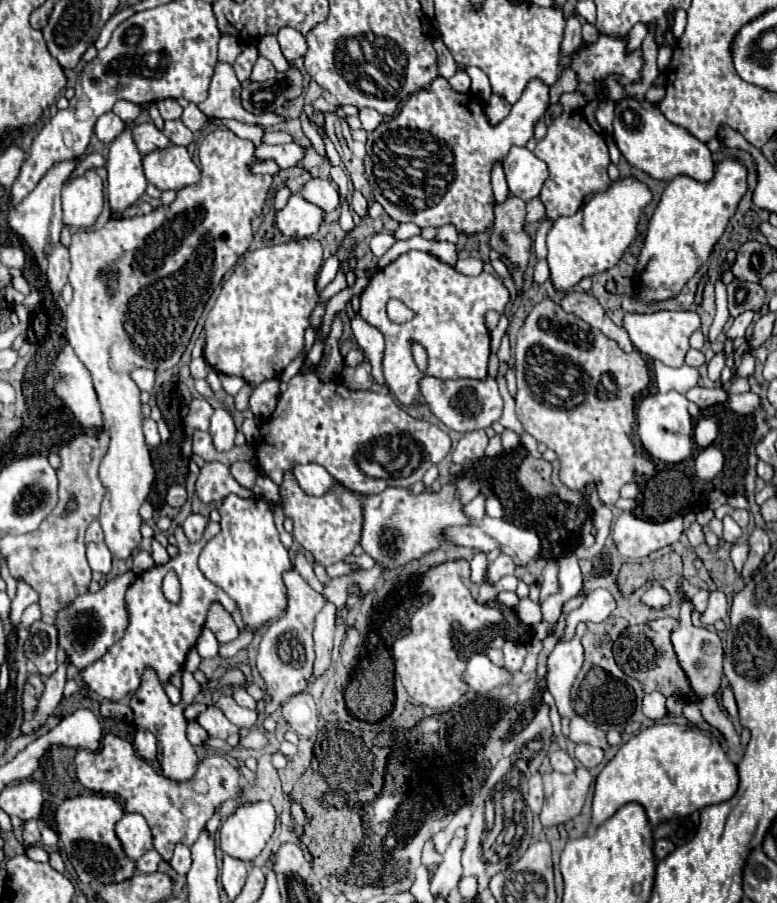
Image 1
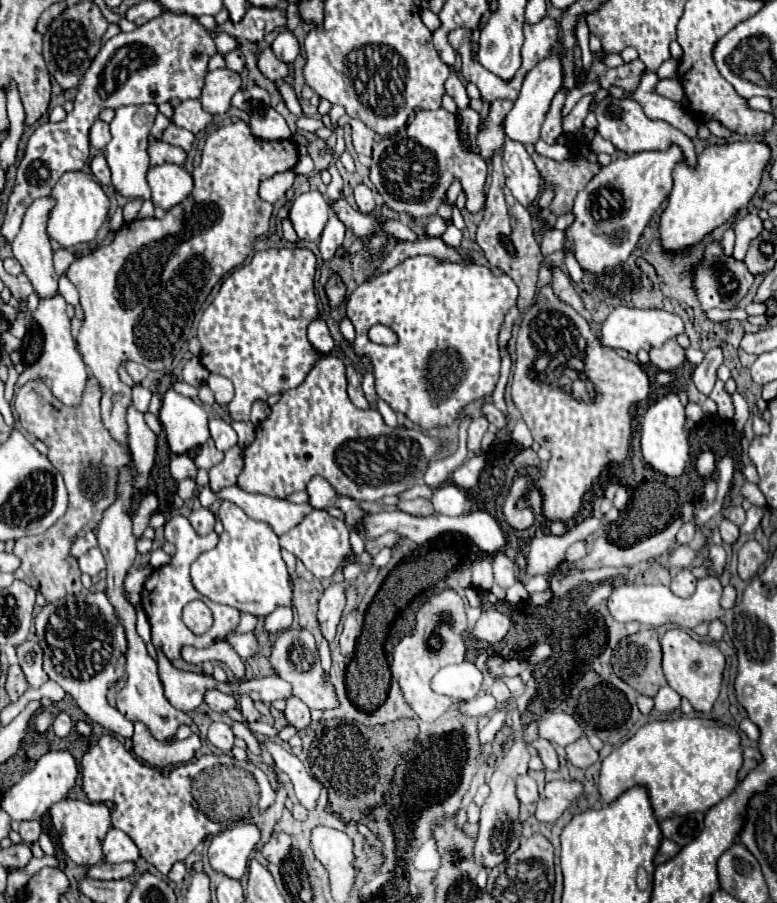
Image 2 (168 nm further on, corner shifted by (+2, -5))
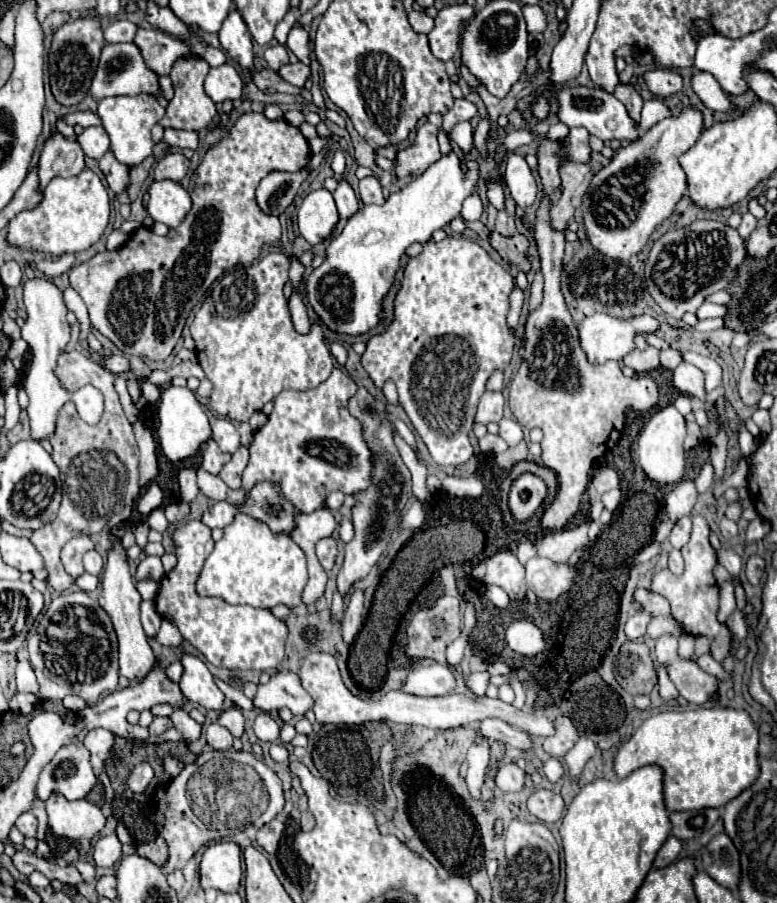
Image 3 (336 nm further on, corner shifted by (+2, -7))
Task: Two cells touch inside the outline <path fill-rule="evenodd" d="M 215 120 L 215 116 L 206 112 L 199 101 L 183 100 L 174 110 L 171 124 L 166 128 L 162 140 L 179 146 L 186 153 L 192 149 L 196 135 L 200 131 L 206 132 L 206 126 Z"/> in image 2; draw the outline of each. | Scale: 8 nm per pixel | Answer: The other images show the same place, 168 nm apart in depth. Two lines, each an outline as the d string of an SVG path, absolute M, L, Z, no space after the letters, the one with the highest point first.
M183 100L174 110L171 123L184 128L192 134L197 135L200 131L206 132L206 126L215 120L215 116L206 112L199 101Z
M171 123L168 128L166 128L161 139L164 140L164 142L168 142L168 144L173 144L173 146L179 146L188 153L190 149L192 149L193 142L196 140L196 135Z

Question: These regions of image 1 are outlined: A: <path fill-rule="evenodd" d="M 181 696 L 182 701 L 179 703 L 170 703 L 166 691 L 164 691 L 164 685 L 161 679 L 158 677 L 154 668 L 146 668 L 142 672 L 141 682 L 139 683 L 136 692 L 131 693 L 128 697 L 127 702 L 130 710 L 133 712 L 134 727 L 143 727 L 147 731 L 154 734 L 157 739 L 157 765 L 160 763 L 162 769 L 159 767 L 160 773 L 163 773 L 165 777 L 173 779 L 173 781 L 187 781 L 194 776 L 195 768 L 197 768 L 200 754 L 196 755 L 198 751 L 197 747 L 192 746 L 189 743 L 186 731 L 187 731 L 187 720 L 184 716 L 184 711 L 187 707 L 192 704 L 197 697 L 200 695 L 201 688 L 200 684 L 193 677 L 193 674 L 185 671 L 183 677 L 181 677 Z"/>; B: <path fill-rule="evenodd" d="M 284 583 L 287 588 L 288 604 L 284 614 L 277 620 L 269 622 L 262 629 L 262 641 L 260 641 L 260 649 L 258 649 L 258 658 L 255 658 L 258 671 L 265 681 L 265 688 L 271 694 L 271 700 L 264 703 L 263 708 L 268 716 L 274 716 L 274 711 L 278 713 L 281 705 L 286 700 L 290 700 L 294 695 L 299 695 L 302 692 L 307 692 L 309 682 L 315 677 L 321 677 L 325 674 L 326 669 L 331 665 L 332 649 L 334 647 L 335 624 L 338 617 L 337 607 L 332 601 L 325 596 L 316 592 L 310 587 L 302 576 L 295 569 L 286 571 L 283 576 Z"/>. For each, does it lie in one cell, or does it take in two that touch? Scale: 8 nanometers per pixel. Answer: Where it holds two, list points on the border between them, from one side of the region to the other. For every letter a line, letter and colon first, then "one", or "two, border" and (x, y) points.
A: one
B: two, border (325, 598), (313, 622), (312, 640), (315, 657), (312, 665), (312, 674), (314, 676)

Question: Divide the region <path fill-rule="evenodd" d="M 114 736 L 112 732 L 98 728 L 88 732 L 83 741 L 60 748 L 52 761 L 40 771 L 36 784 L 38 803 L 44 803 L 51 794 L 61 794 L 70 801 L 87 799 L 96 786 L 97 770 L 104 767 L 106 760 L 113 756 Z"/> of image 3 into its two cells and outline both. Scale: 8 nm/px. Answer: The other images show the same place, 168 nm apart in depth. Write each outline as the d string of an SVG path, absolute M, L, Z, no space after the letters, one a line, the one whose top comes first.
M98 728L88 732L83 739L84 746L91 752L91 762L96 770L104 767L104 763L113 756L115 735L108 730Z
M83 741L71 743L60 748L40 771L36 784L37 801L44 803L51 794L61 794L70 801L87 799L97 780L90 750Z

